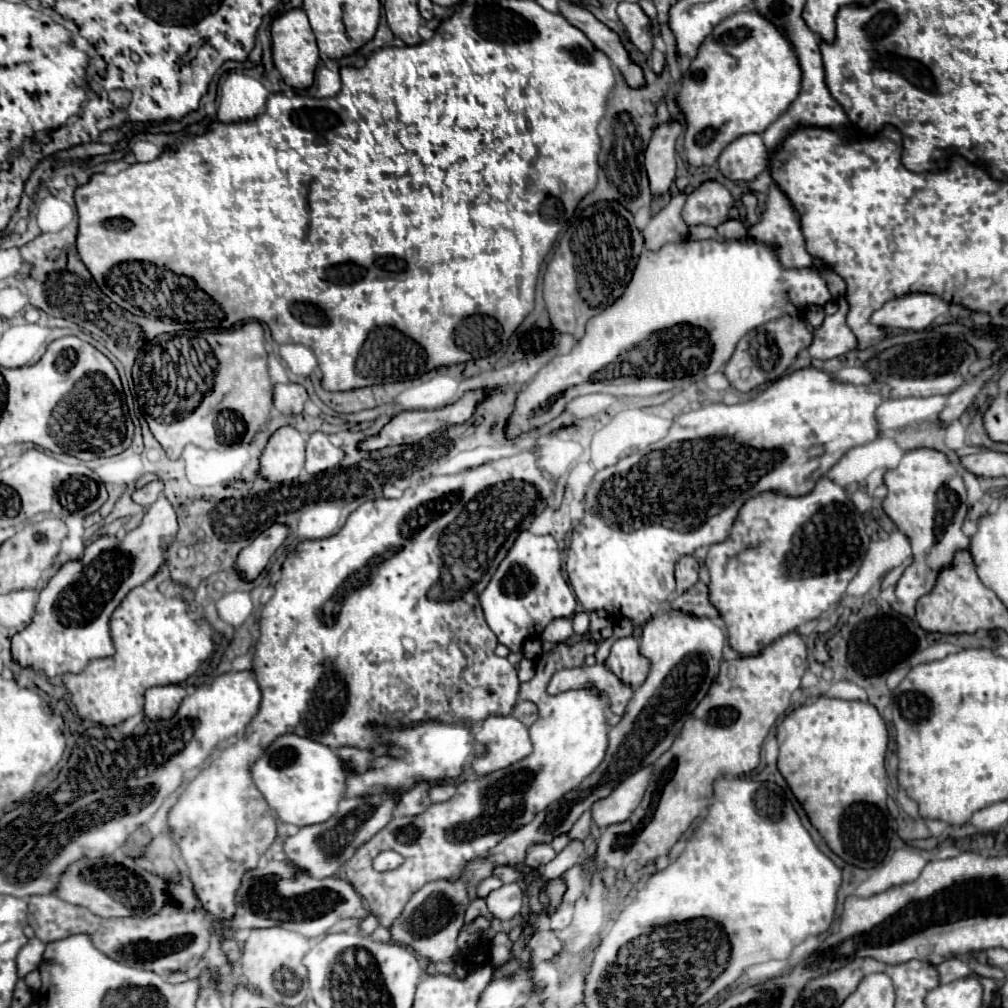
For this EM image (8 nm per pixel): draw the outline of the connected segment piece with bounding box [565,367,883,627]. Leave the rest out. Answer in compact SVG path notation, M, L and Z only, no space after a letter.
M807 367L807 369L799 369L791 375L777 379L757 399L737 403L737 405L709 403L705 407L701 405L699 409L683 413L673 421L665 439L649 445L643 451L637 451L629 457L623 457L617 465L611 465L611 467L597 471L587 493L585 493L585 515L583 515L581 523L573 529L571 545L569 545L569 559L565 565L567 575L569 575L569 583L571 583L577 599L579 599L579 603L583 605L583 609L585 611L595 611L595 609L607 609L609 611L611 609L613 613L617 613L617 617L629 617L637 627L643 625L645 621L649 621L659 611L661 603L667 601L669 595L675 591L673 567L683 555L691 555L697 547L709 547L709 545L725 541L731 525L737 519L739 509L743 507L743 503L747 499L755 497L755 493L773 491L773 493L781 493L781 495L789 495L789 497L807 495L815 487L815 481L821 479L849 449L865 445L877 437L879 429L877 429L877 421L875 421L875 409L877 409L877 405L881 405L881 401L883 401L883 397L879 393L869 393L861 385L837 383L837 381L833 381L831 375L827 375L819 369Z

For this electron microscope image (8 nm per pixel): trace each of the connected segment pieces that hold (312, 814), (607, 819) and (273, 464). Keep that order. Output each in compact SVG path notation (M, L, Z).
M283 735L255 763L253 781L283 823L305 827L335 815L339 801L345 797L347 771L331 747L299 735Z
M643 767L643 769L639 769L639 773L633 773L631 777L627 777L627 781L623 781L623 785L613 789L611 797L597 801L593 805L593 809L591 809L593 823L597 827L609 827L609 825L627 821L631 817L631 813L639 807L651 777L653 777L651 767Z
M281 427L269 439L261 457L261 475L269 481L291 481L305 465L305 435L295 427Z

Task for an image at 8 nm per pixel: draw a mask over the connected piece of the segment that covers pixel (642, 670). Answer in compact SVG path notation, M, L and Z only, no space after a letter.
M635 637L617 639L611 647L605 667L621 679L621 683L637 689L647 677L647 659L639 653L639 641Z

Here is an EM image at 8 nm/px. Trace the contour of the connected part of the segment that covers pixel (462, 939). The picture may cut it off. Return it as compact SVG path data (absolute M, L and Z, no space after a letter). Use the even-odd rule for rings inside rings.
M477 917L471 923L465 923L459 937L459 955L457 961L467 969L473 971L477 967L483 967L489 961L489 939L487 939L489 919Z

